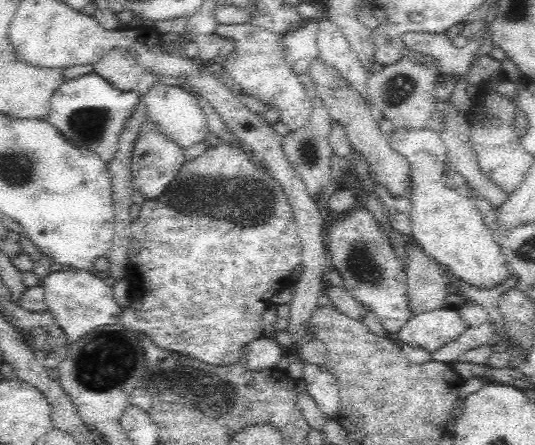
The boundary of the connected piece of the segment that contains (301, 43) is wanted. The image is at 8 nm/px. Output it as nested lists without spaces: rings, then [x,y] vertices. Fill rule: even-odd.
[[[317,19],[307,20],[305,26],[283,35],[286,61],[297,75],[305,73],[313,60],[318,59],[316,37],[319,26]]]

